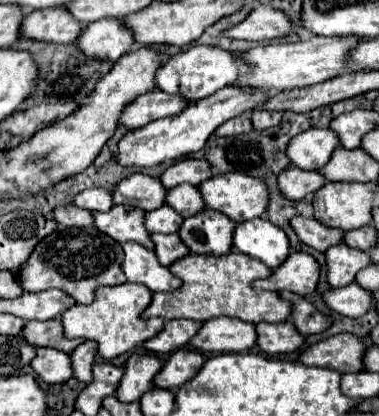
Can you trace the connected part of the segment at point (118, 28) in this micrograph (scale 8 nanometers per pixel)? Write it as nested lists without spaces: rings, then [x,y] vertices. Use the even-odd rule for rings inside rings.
[[[104,19],[88,23],[82,29],[80,37],[76,39],[76,47],[86,57],[102,61],[116,61],[130,49],[132,43],[134,37],[128,29],[124,29],[120,19]]]

